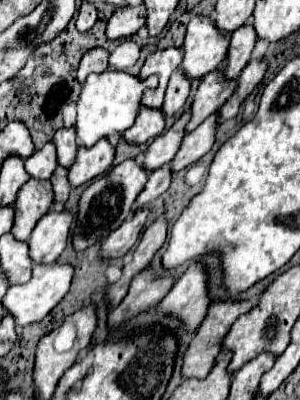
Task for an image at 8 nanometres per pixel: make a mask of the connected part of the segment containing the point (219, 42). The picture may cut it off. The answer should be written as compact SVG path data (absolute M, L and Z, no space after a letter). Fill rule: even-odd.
M192 16L182 46L184 60L180 68L186 70L190 78L202 78L204 74L220 68L226 62L230 38L232 34L218 30L216 22L210 16Z

